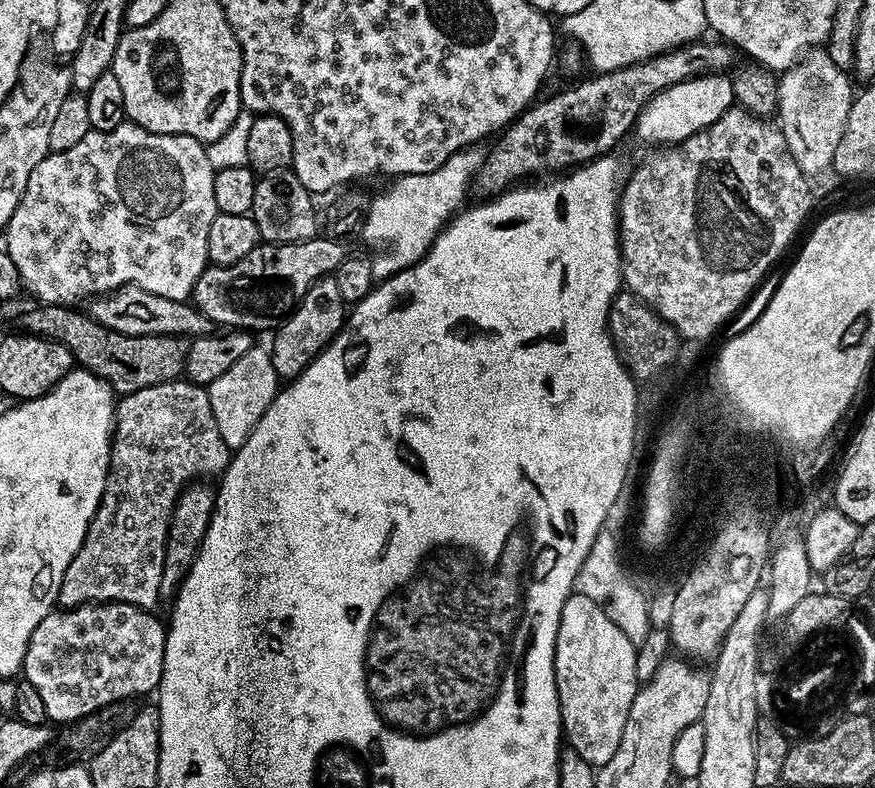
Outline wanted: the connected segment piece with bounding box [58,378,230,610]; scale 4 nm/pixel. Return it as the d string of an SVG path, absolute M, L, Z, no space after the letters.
M177 378L170 382L162 382L158 386L146 386L142 390L134 390L133 392L123 393L119 397L118 403L114 408L114 427L112 429L112 453L110 454L110 462L108 463L108 477L106 478L106 486L102 490L102 498L98 510L94 514L94 518L90 522L90 526L86 530L86 538L82 542L82 546L78 550L78 554L74 554L74 558L70 558L70 566L66 566L66 574L62 574L62 586L60 587L60 598L58 601L61 609L76 608L79 604L133 604L136 608L146 608L149 610L155 609L161 603L160 599L160 583L162 582L162 566L164 565L164 551L166 550L168 527L170 526L172 511L175 508L176 500L179 498L180 493L188 487L189 483L197 479L196 476L201 472L201 477L210 478L206 476L219 477L227 468L230 459L230 449L222 442L222 434L218 434L218 422L214 422L214 410L210 410L210 398L208 397L207 387L203 384L191 384L187 378Z

